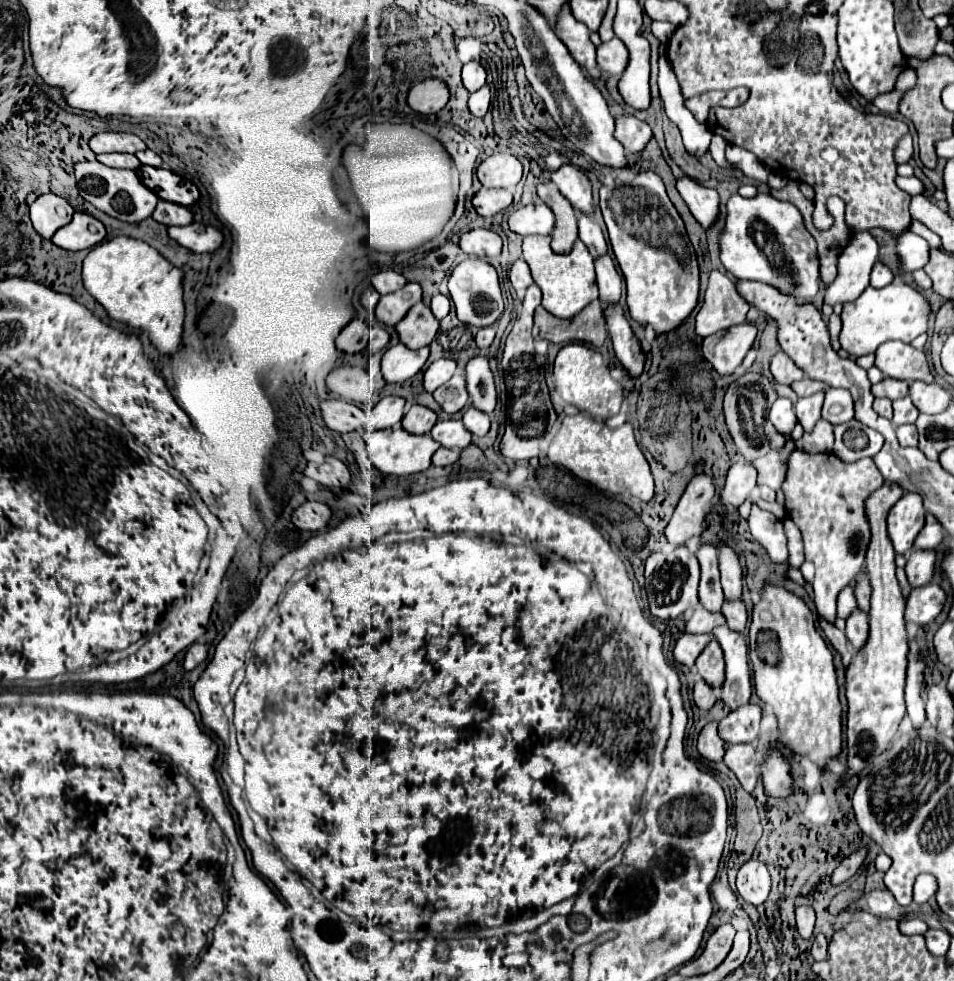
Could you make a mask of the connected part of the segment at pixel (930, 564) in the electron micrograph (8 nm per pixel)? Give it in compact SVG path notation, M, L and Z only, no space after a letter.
M912 549L908 563L904 567L910 587L920 587L920 585L930 583L934 569L936 569L936 553L920 551L920 549Z

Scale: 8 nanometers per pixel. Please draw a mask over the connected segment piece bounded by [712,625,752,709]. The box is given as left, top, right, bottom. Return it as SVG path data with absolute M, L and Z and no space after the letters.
M716 627L714 637L718 639L724 659L726 659L726 681L722 685L722 699L730 709L736 709L748 703L752 695L752 679L748 665L748 647L738 631L730 631L730 627Z

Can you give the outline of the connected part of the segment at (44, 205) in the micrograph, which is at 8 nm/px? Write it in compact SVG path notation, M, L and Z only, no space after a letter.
M40 195L32 205L30 205L30 221L34 231L42 235L42 239L50 239L58 227L70 223L74 215L74 209L70 203L58 195Z

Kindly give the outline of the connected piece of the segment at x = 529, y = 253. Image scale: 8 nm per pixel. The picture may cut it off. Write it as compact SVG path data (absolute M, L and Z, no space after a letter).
M530 235L524 237L522 243L524 251L524 261L528 263L532 271L534 283L542 289L542 307L552 313L554 317L570 319L576 313L580 313L588 303L598 299L598 287L596 287L596 277L594 277L594 261L584 247L584 243L578 239L572 247L570 253L566 255L556 255L550 249L550 237L542 235Z

